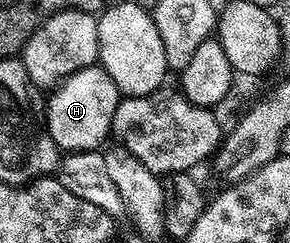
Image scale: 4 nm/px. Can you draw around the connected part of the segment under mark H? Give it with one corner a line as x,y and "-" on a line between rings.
91,67
76,71
47,97
50,98
46,101
44,128
59,150
66,153
87,153
89,149
101,150
107,144
106,136
111,136
112,119
116,115
120,94
116,83
112,83
103,69

